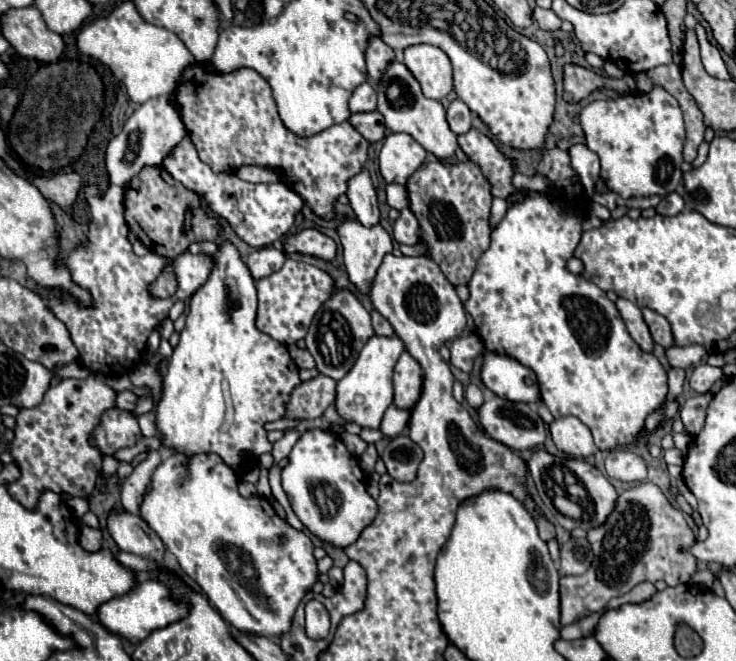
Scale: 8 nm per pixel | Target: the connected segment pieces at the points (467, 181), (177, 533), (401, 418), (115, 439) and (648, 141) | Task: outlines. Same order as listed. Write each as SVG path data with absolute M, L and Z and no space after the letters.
M437 159L427 165L421 165L411 175L405 187L409 193L409 209L415 213L419 221L419 241L425 245L425 255L441 267L441 271L453 285L467 285L479 255L483 255L483 251L487 251L489 247L489 233L491 233L489 217L491 217L493 195L491 195L491 183L485 179L481 167L471 159L457 163Z
M173 455L163 461L153 473L151 489L143 497L141 517L161 537L167 551L177 557L181 571L201 587L221 617L239 633L257 637L281 637L289 633L297 605L311 591L313 583L319 581L311 539L279 519L267 499L241 497L235 471L217 455L195 455L189 461L183 455Z
M391 405L387 411L385 411L385 417L383 417L383 423L381 423L381 433L385 437L397 437L403 433L403 429L407 427L407 421L409 421L409 409L399 409L395 405Z
M119 409L107 411L93 435L93 443L103 451L103 455L115 453L115 449L131 447L137 443L137 439L141 439L137 417Z
M653 87L651 93L629 93L611 101L593 101L581 111L581 127L587 139L587 147L601 159L601 177L611 187L611 191L621 197L649 197L649 195L667 195L677 189L681 181L683 165L683 141L685 141L685 123L679 103L675 97L667 95L661 87Z

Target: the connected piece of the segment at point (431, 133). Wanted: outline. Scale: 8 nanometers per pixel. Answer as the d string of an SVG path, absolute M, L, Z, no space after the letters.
M393 59L385 67L381 79L375 85L375 91L377 91L377 99L379 99L377 101L377 111L385 117L385 125L391 131L409 133L415 141L425 143L423 147L439 159L453 157L453 153L457 149L457 135L451 133L451 129L445 121L445 107L439 101L427 99L421 93L421 85L417 83L413 73L401 61Z

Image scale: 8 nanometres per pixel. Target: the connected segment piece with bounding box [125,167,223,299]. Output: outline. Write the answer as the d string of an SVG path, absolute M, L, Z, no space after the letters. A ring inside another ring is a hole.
M143 167L127 185L125 185L125 221L129 229L137 235L137 239L157 255L161 255L167 263L159 277L149 285L149 293L155 299L171 297L177 291L177 279L173 271L175 259L189 249L191 243L197 241L215 241L221 235L219 219L209 217L201 205L201 199L195 191L187 189L183 183L175 181L165 167ZM191 211L191 233L183 233L181 225L185 213Z

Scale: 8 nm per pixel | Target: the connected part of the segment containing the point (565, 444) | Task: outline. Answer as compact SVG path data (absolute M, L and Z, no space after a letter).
M571 415L559 417L549 425L549 431L555 445L567 455L589 457L597 451L597 445L593 441L589 427L581 423L577 417L571 417Z

